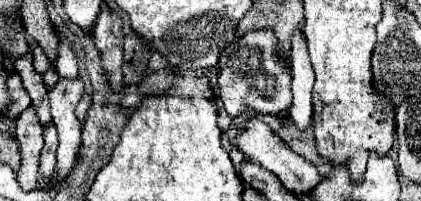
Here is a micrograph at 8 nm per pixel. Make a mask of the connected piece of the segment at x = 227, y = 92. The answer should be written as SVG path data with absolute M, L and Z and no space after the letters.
M273 30L247 32L229 44L219 56L219 98L231 118L247 108L259 114L279 114L291 106L291 70L285 70L275 56L277 40Z

